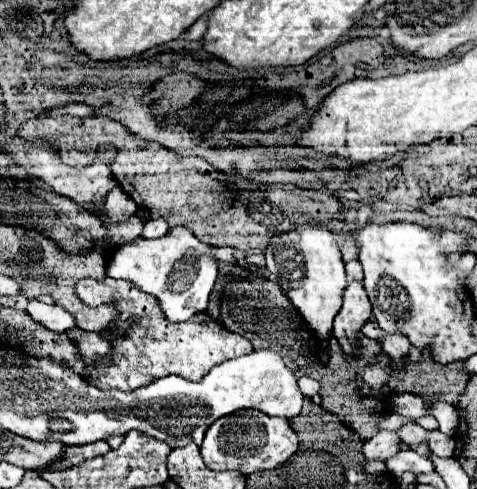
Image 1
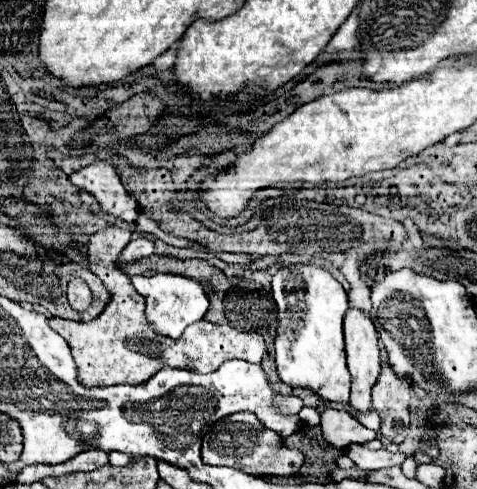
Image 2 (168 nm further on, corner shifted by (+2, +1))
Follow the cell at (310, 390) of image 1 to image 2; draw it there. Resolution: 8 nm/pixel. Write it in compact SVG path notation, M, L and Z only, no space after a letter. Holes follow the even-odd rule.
M279 395L275 401L275 405L281 410L281 414L287 414L287 416L295 416L303 408L303 402L294 395Z

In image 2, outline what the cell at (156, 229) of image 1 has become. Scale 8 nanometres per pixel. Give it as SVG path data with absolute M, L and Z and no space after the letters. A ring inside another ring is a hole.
M133 238L133 240L125 246L125 250L119 254L115 266L119 268L121 264L131 264L133 260L141 260L141 258L145 258L145 256L151 256L153 250L155 250L153 242L143 240L143 238Z

